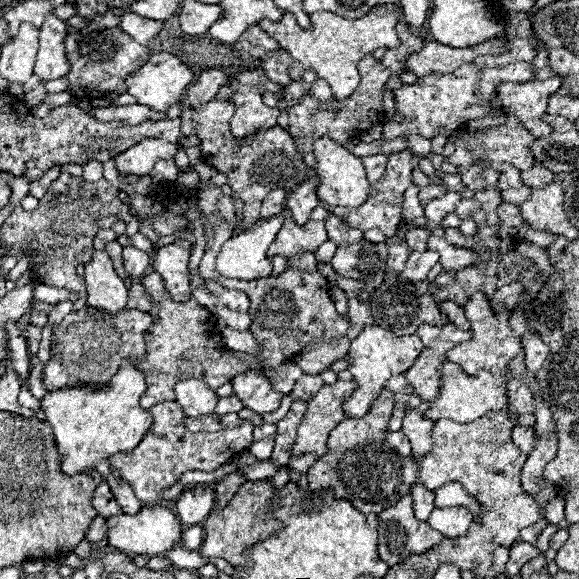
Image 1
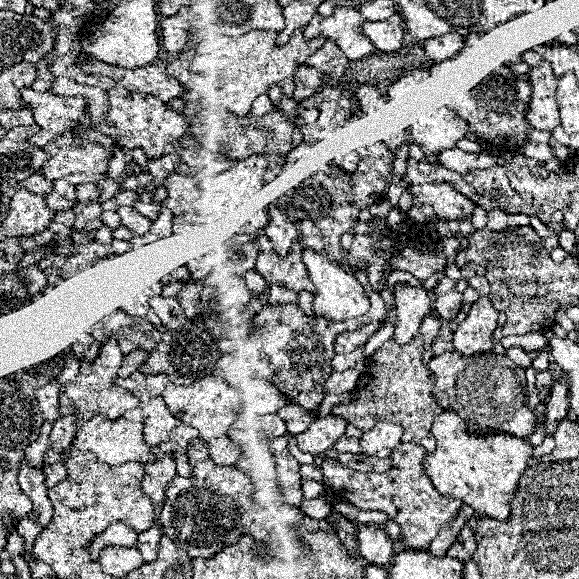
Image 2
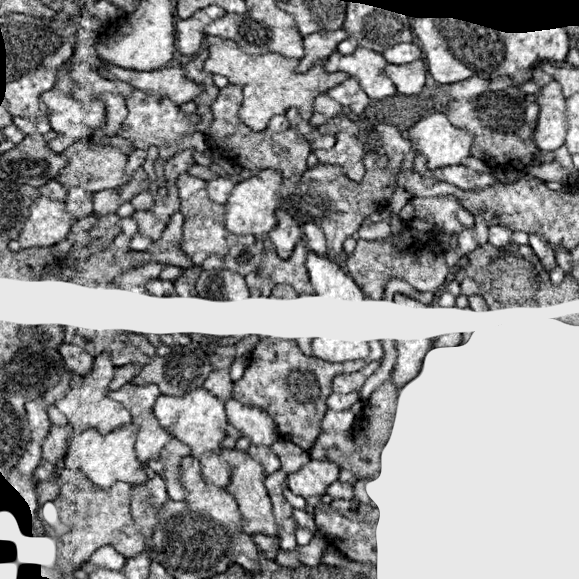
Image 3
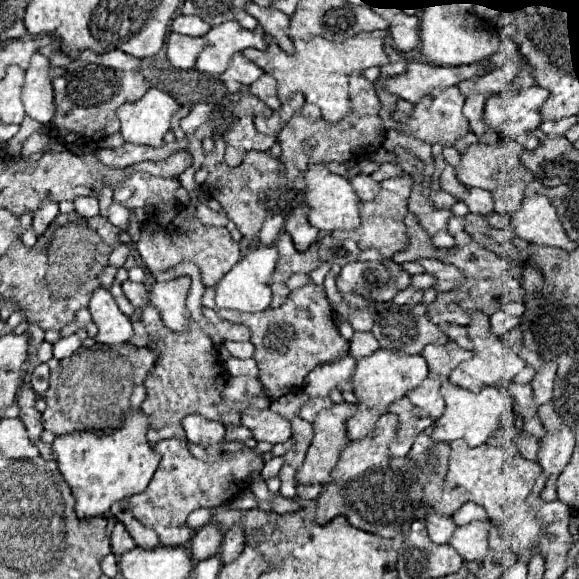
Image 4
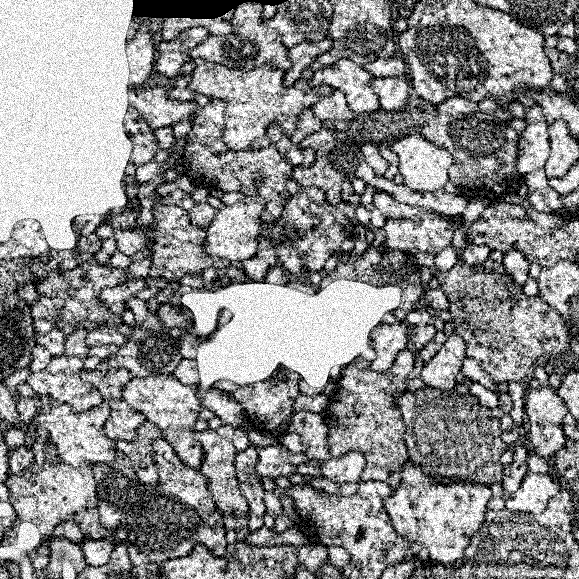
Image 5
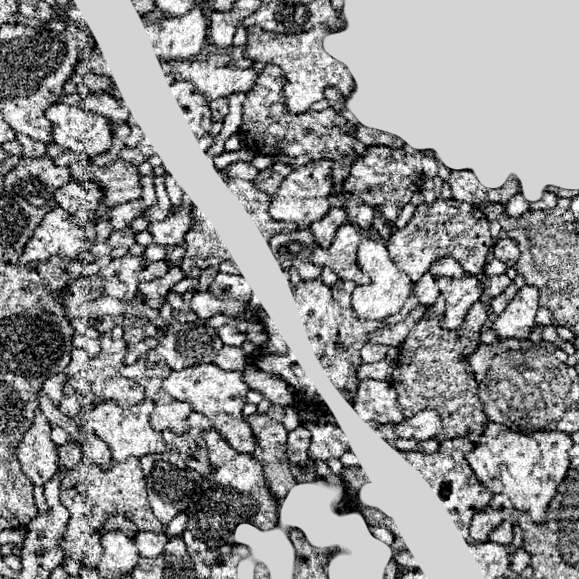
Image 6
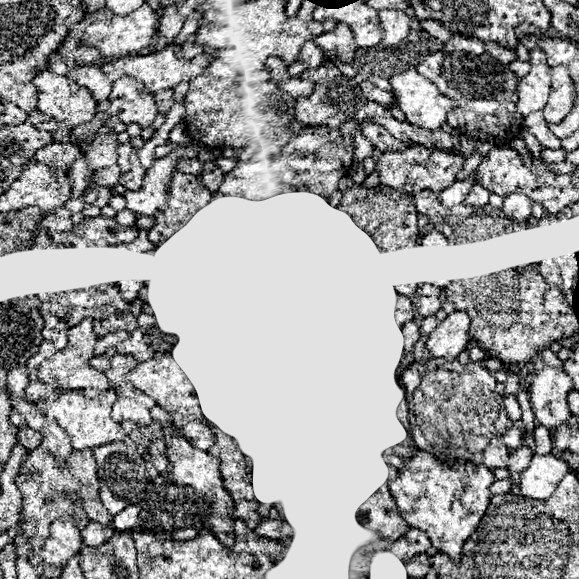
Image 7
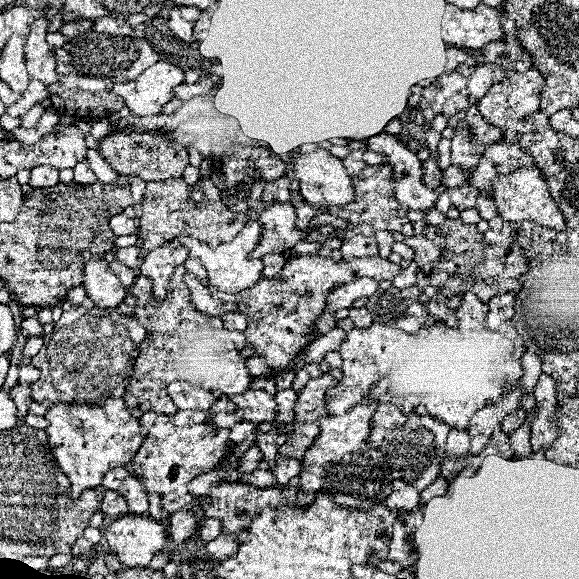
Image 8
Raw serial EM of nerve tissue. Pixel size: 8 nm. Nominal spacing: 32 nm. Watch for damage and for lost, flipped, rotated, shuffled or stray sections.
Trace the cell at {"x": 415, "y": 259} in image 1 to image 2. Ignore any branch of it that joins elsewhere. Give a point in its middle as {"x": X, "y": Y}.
{"x": 171, "y": 313}

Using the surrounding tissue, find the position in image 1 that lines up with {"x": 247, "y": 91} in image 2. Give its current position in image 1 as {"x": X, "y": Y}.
{"x": 336, "y": 73}

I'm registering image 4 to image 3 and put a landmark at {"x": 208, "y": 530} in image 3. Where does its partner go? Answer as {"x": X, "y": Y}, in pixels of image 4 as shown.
{"x": 369, "y": 483}

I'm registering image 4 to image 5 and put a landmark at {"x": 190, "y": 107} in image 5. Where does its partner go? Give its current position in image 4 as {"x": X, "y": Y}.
{"x": 382, "y": 80}

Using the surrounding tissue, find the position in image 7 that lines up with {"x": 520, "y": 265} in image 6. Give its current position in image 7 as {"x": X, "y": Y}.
{"x": 451, "y": 291}

